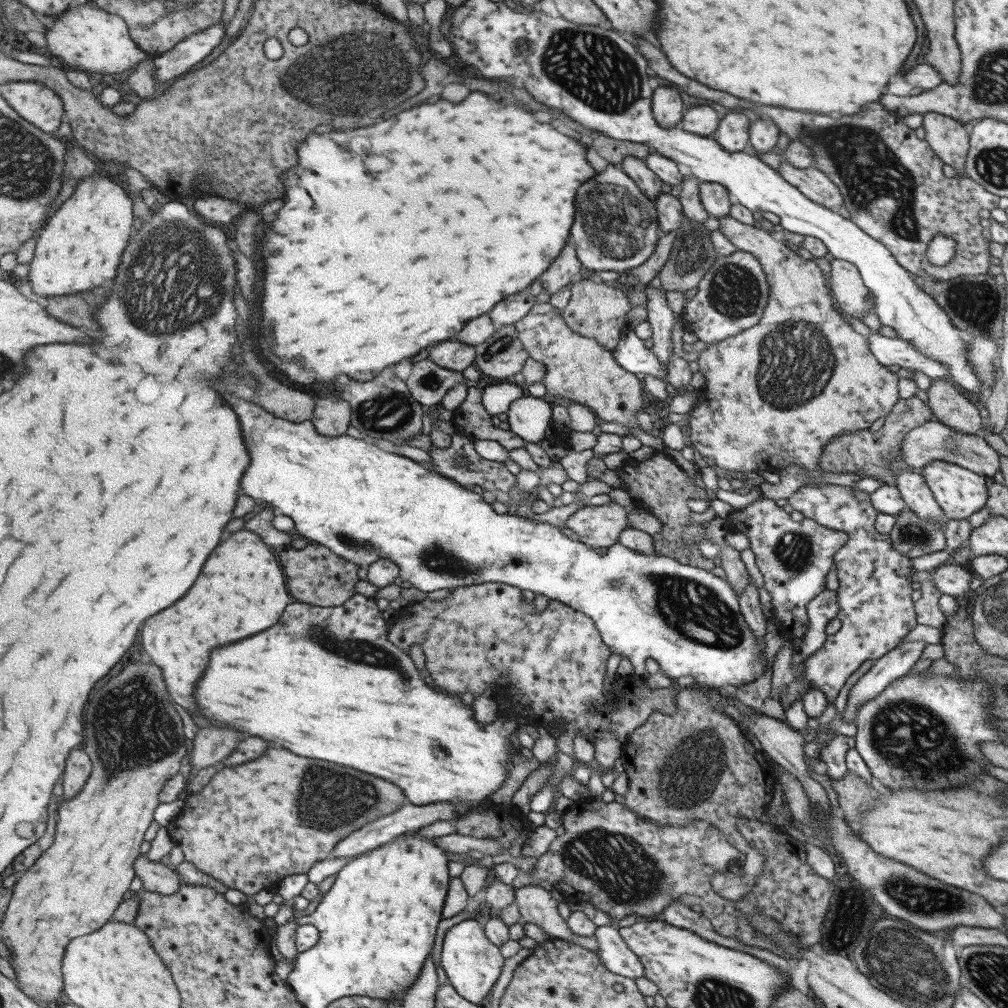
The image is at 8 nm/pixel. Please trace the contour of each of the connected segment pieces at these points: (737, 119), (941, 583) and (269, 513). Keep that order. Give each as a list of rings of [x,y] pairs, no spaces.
[[[727,113],[718,122],[711,138],[727,153],[745,151],[750,122],[742,113]]]
[[[945,563],[929,572],[932,585],[935,585],[941,594],[956,597],[963,596],[970,590],[969,582],[973,574],[969,573],[966,567]]]
[[[269,506],[255,516],[252,516],[250,521],[243,525],[243,528],[259,533],[259,536],[263,537],[265,544],[271,544],[274,547],[291,547],[291,542],[295,534],[294,532],[277,530],[273,526],[273,520],[275,520],[276,514],[277,510],[272,510],[271,506]]]

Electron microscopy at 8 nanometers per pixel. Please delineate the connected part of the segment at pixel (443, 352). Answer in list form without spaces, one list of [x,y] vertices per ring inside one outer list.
[[[449,340],[447,344],[438,344],[429,351],[429,358],[443,368],[464,372],[476,362],[476,347],[461,341]]]

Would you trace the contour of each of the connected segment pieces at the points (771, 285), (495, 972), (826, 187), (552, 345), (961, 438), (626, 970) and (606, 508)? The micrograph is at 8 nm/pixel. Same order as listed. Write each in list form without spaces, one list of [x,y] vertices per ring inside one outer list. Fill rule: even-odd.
[[[722,216],[717,218],[721,231],[727,240],[731,241],[731,244],[735,246],[736,250],[745,251],[752,254],[757,262],[760,264],[762,271],[764,272],[765,280],[768,285],[768,299],[763,309],[761,318],[749,328],[744,331],[738,332],[733,336],[711,343],[707,348],[698,352],[696,362],[698,364],[698,371],[701,372],[703,378],[705,378],[705,394],[701,394],[701,402],[697,402],[697,405],[693,405],[690,410],[691,416],[689,417],[688,427],[690,428],[690,443],[695,448],[696,455],[705,456],[705,458],[711,458],[715,465],[719,468],[727,469],[728,471],[739,471],[747,475],[747,473],[755,470],[769,470],[769,472],[778,472],[780,468],[789,465],[802,466],[807,471],[821,471],[818,468],[818,460],[822,451],[822,446],[835,435],[839,433],[849,433],[859,429],[868,429],[871,422],[880,416],[885,417],[886,414],[891,410],[891,407],[897,402],[898,390],[897,381],[899,380],[896,373],[889,372],[885,366],[879,364],[875,357],[871,354],[868,349],[867,338],[859,335],[849,322],[845,321],[838,311],[833,309],[833,302],[831,301],[832,294],[830,290],[827,290],[826,279],[824,278],[821,270],[815,265],[812,260],[805,260],[796,253],[791,251],[787,245],[784,245],[777,234],[763,231],[759,226],[741,224],[738,220],[729,216]],[[769,380],[775,380],[777,386],[781,388],[783,382],[797,382],[797,384],[803,384],[803,386],[797,386],[797,398],[795,400],[789,400],[789,392],[793,392],[793,388],[787,388],[787,396],[785,396],[785,390],[783,394],[781,392],[775,392],[775,384],[773,386],[765,386],[763,388],[763,382],[767,384]]]
[[[464,919],[453,925],[444,936],[441,965],[456,992],[471,1003],[486,1004],[503,972],[505,958],[502,949],[487,936],[486,928],[475,919]]]
[[[782,160],[777,172],[815,204],[832,210],[843,204],[839,189],[814,166],[795,168]]]
[[[549,303],[536,304],[521,320],[513,324],[522,347],[529,353],[529,358],[544,364],[545,372],[542,376],[546,394],[565,400],[568,404],[584,405],[596,416],[599,421],[617,422],[631,431],[632,436],[640,440],[643,446],[653,447],[660,453],[662,440],[646,433],[636,421],[636,412],[643,407],[641,399],[641,384],[634,374],[623,370],[614,362],[612,351],[605,350],[596,340],[581,336],[573,332],[562,319],[559,310]]]
[[[936,418],[925,421],[907,432],[900,444],[900,457],[905,464],[915,468],[921,468],[934,460],[942,460],[984,477],[992,477],[999,470],[998,454],[985,443],[981,434],[954,431],[952,427],[941,424]]]
[[[615,925],[596,926],[592,936],[598,944],[595,954],[605,970],[631,979],[643,977],[638,956],[627,948]]]
[[[619,497],[602,506],[580,508],[565,519],[561,527],[578,534],[579,542],[587,547],[598,549],[615,545],[619,533],[629,529],[624,502]]]

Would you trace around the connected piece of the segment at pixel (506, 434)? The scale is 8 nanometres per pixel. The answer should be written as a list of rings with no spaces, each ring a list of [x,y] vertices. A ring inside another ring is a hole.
[[[470,386],[467,400],[453,412],[451,420],[456,434],[463,434],[473,440],[496,440],[509,450],[523,447],[523,440],[510,430],[504,431],[491,422],[492,414],[483,404],[484,390]]]

